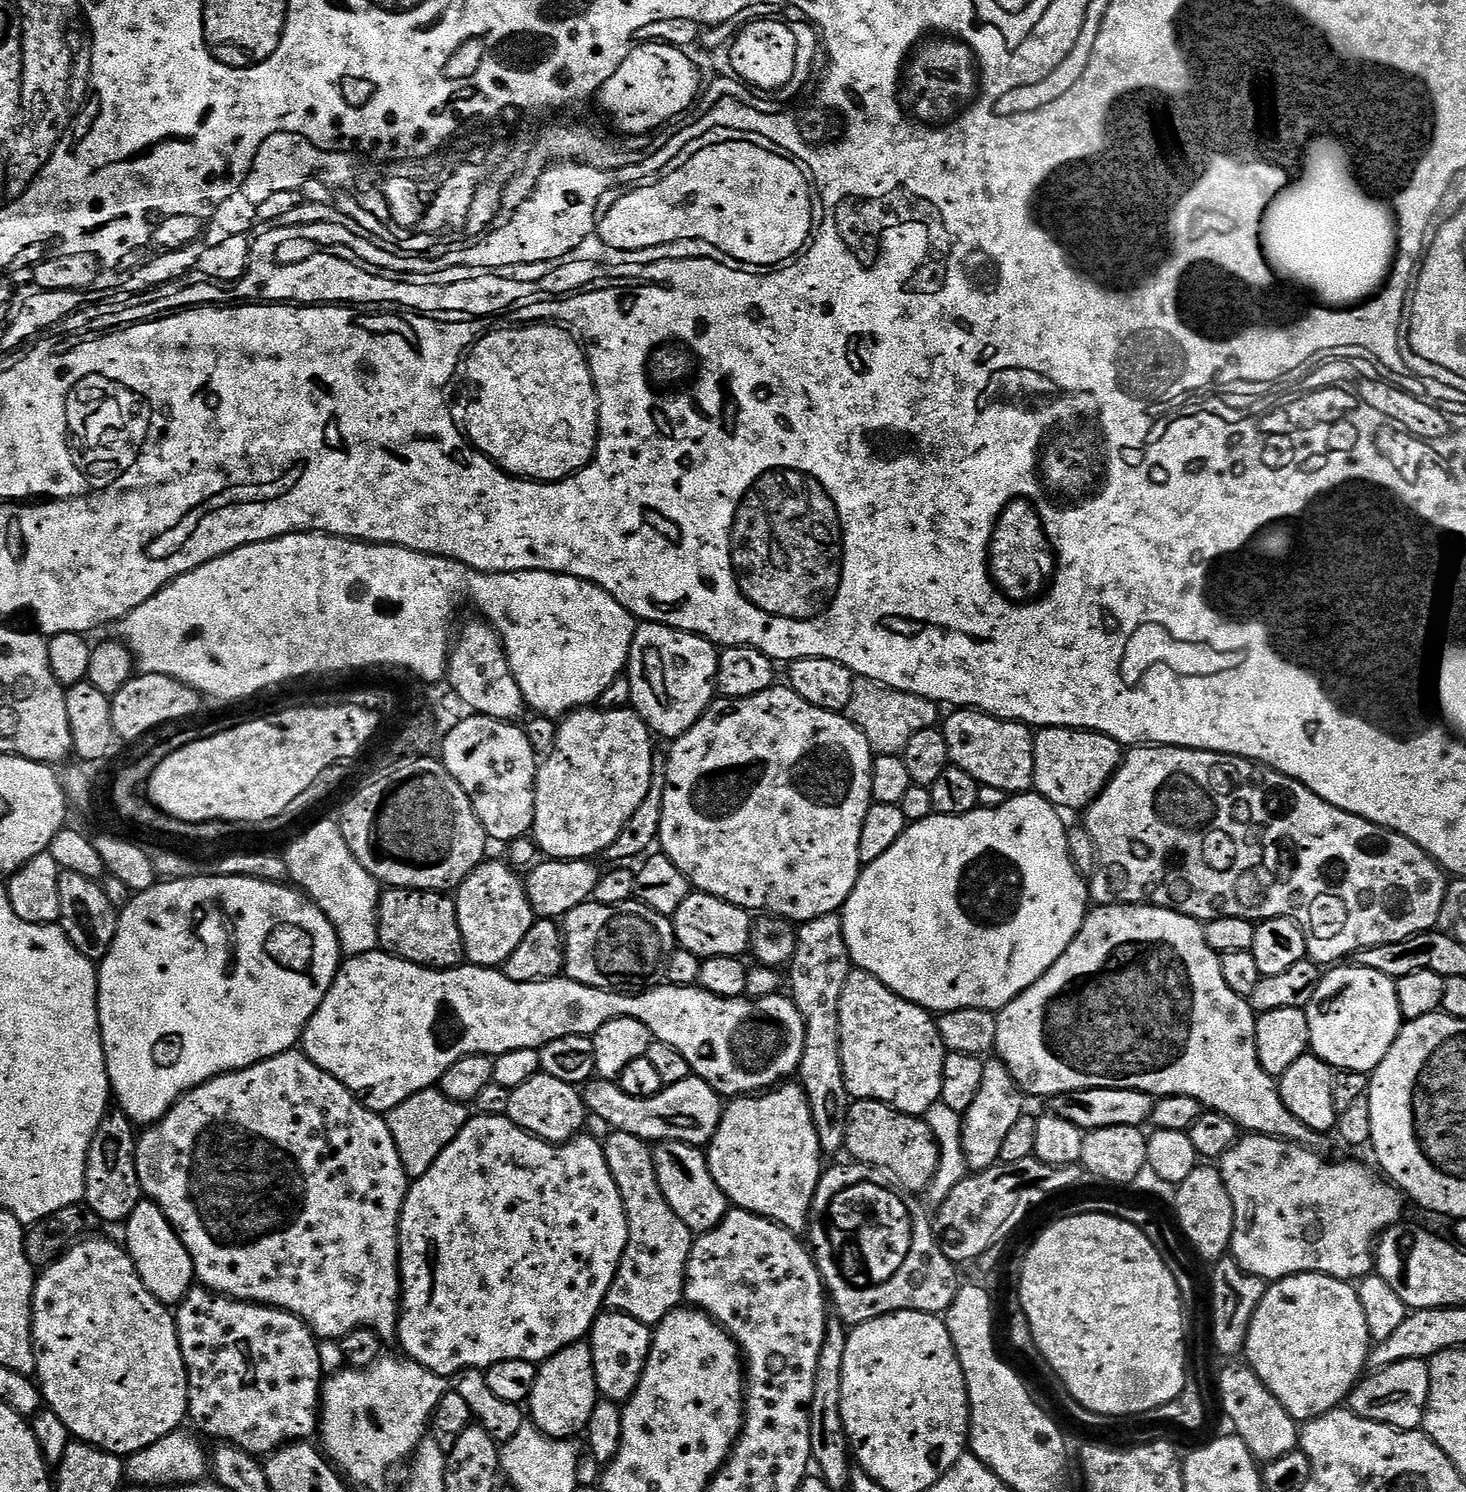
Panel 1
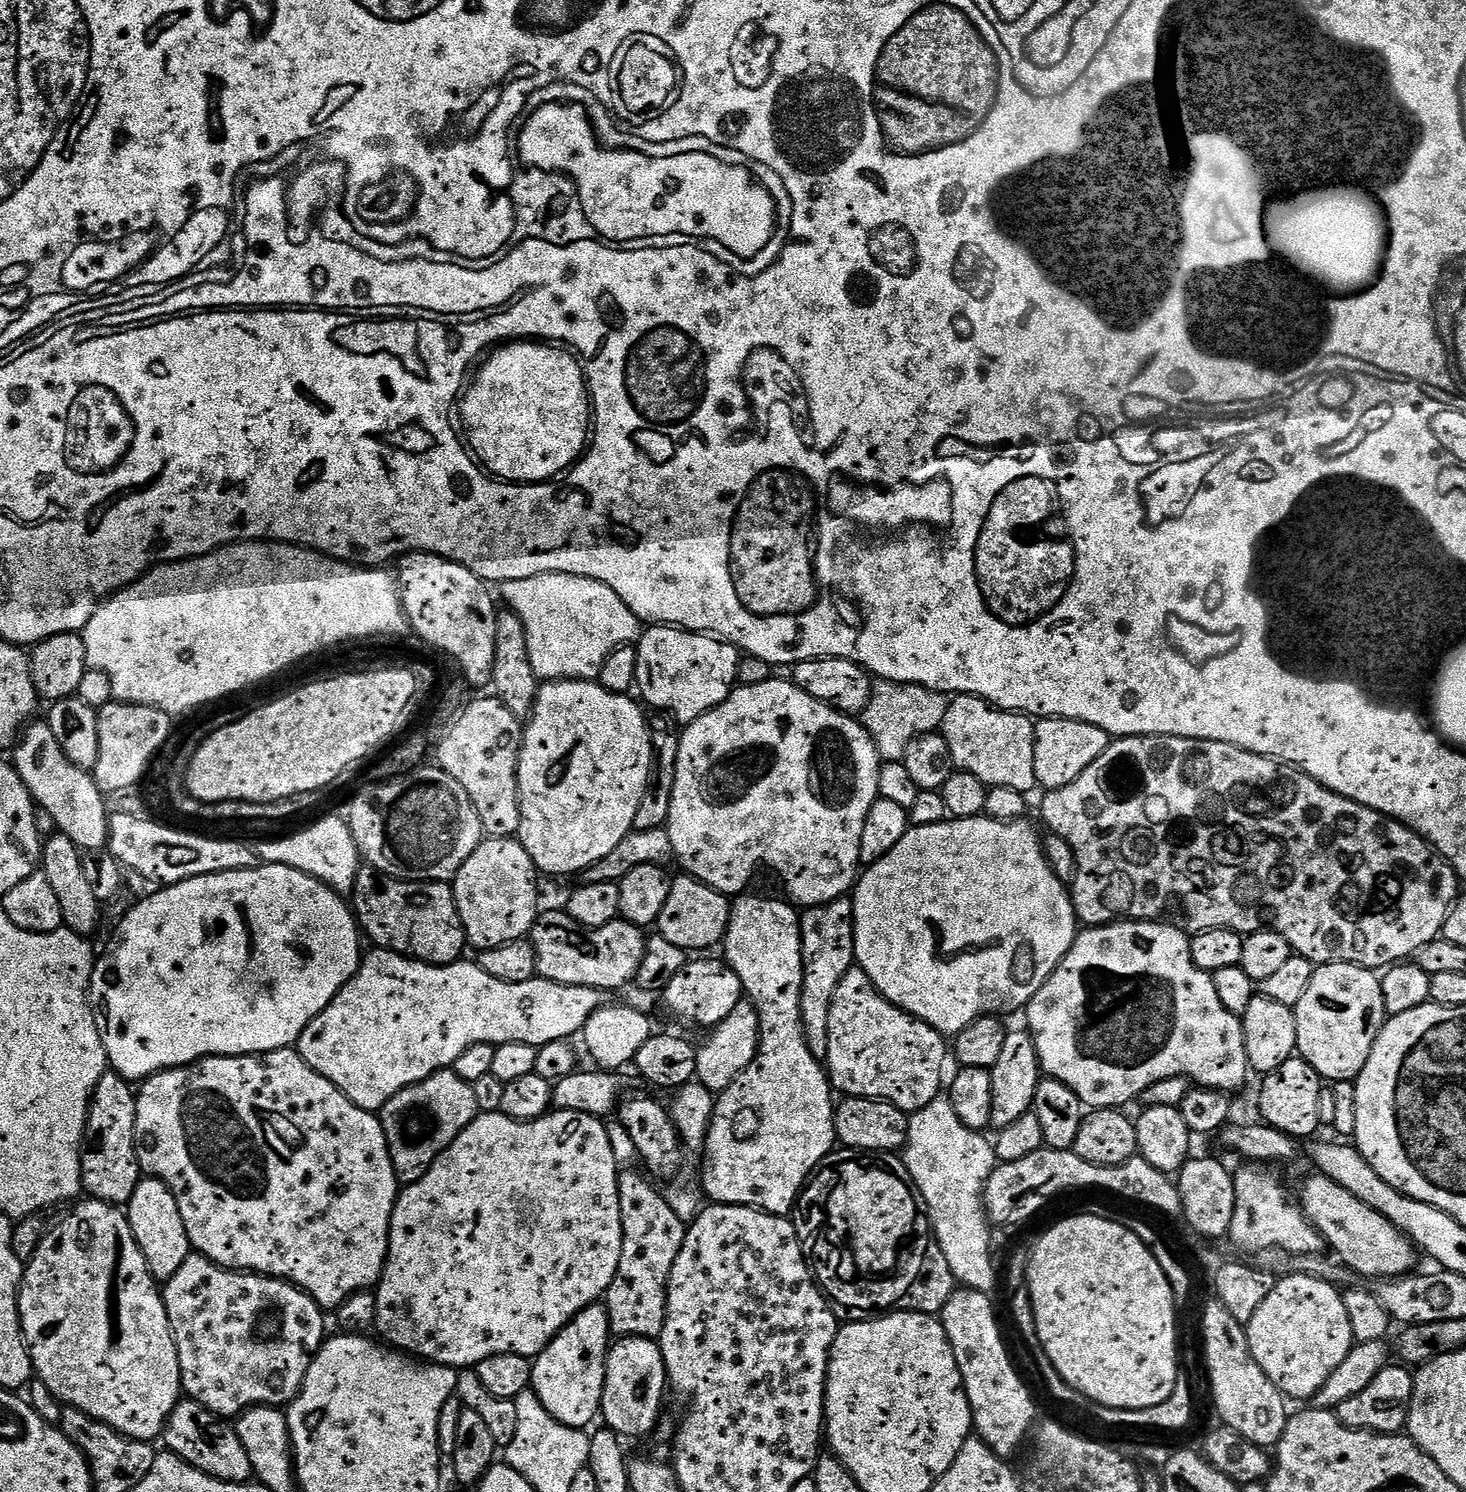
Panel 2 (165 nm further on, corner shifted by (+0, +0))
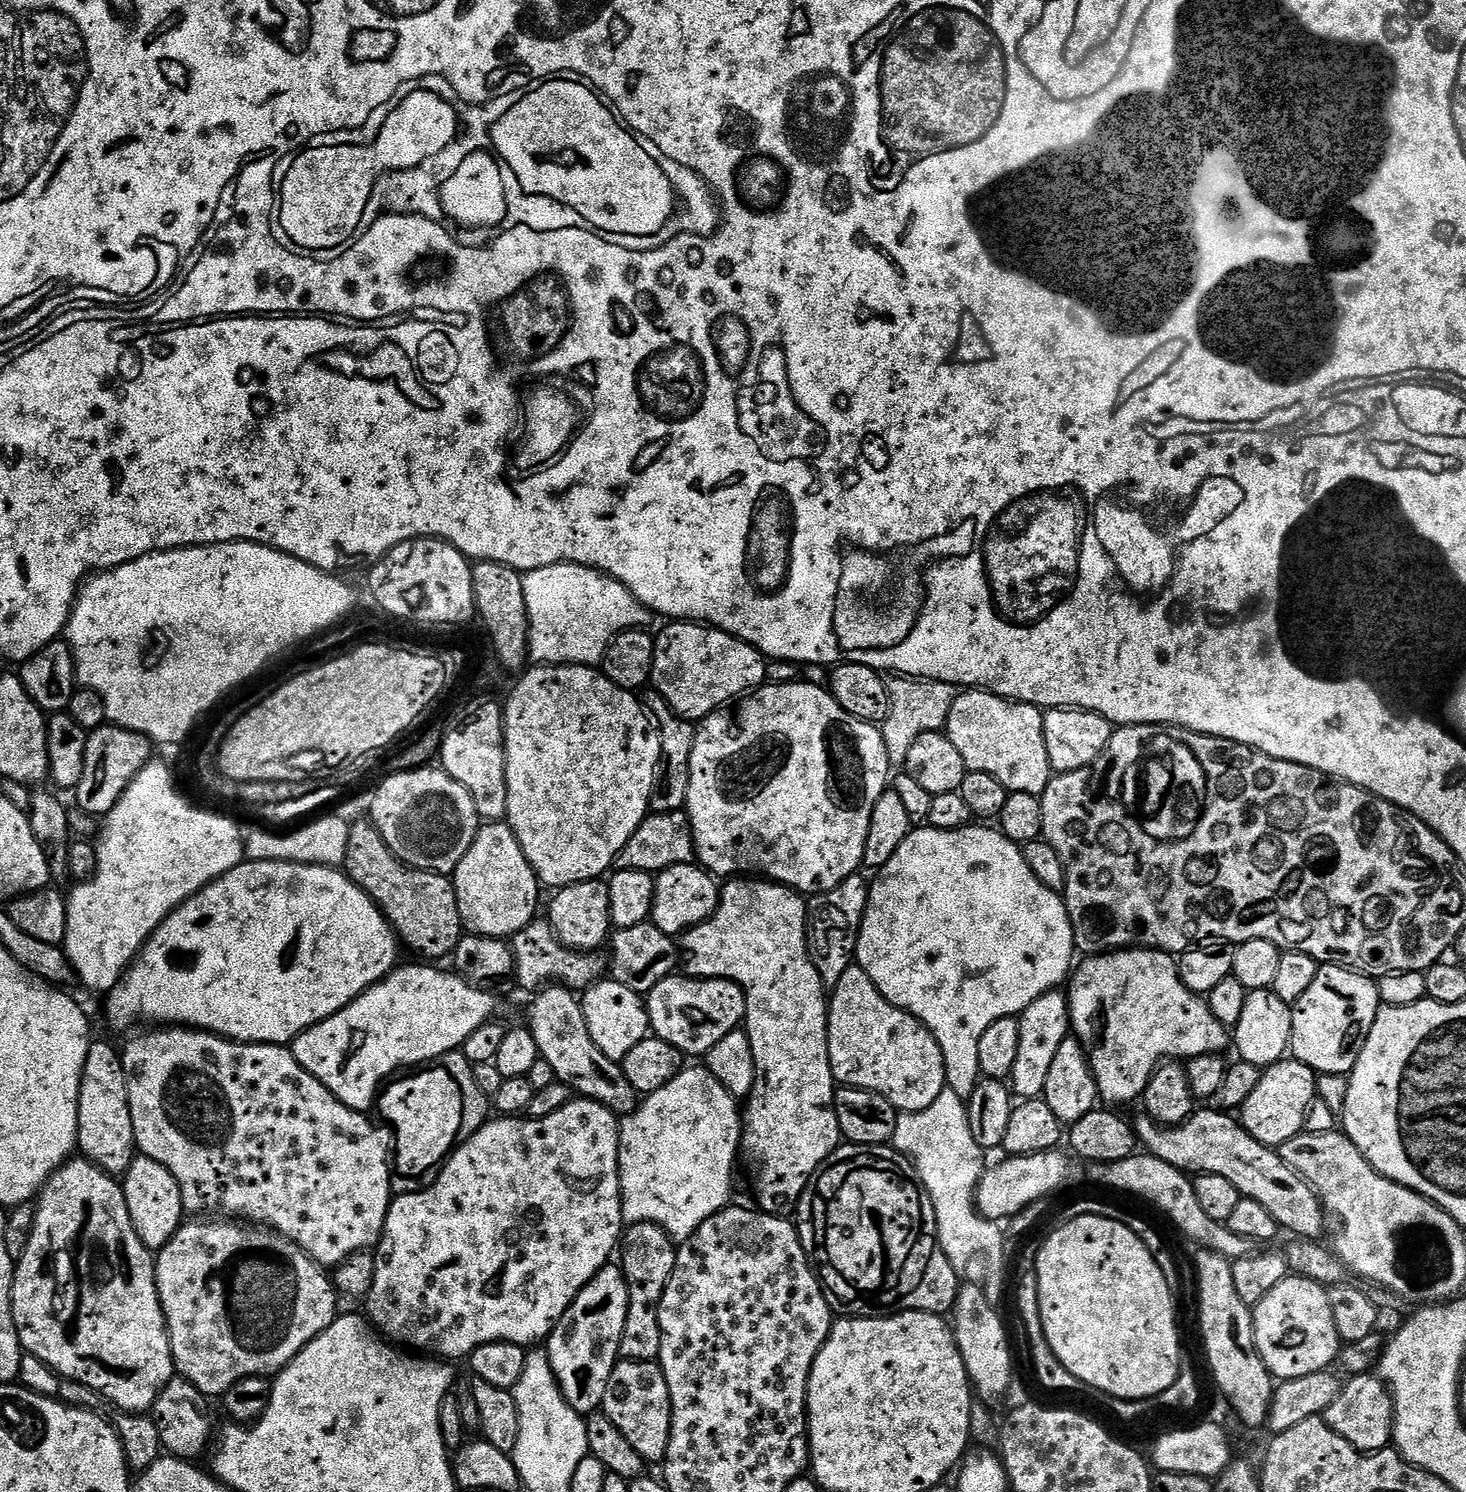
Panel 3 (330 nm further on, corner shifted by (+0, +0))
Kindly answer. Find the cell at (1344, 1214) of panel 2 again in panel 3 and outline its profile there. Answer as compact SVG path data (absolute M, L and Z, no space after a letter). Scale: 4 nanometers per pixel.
M1215 1110L1216 1112L1193 1111L1192 1117L1185 1120L1184 1123L1175 1126L1161 1126L1147 1114L1140 1114L1137 1120L1134 1120L1136 1130L1136 1139L1141 1145L1144 1144L1151 1155L1157 1156L1162 1162L1168 1162L1180 1172L1185 1174L1218 1174L1218 1178L1226 1178L1226 1182L1234 1182L1234 1186L1246 1200L1258 1202L1268 1211L1277 1225L1284 1228L1296 1238L1316 1238L1319 1232L1324 1228L1326 1213L1324 1206L1320 1202L1320 1197L1311 1186L1307 1184L1290 1165L1284 1163L1280 1157L1279 1151L1266 1147L1262 1142L1258 1142L1244 1129L1243 1123L1235 1115L1229 1114L1224 1110Z

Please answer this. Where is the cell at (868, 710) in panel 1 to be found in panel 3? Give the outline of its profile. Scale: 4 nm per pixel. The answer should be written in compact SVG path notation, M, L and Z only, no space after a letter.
M899 674L893 675L887 681L887 686L888 717L882 721L886 754L889 765L902 766L906 762L906 754L910 754L910 746L914 746L917 738L922 738L922 734L927 732L939 732L947 725L958 688L955 684L921 680Z

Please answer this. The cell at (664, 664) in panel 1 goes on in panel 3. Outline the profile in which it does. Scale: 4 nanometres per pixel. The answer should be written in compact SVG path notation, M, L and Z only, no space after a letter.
M672 622L667 626L669 628L661 636L655 637L656 653L650 684L656 687L655 695L661 696L676 715L699 722L711 712L723 709L727 700L735 701L765 683L768 674L766 657L752 644L731 636L721 628L705 626L700 622Z

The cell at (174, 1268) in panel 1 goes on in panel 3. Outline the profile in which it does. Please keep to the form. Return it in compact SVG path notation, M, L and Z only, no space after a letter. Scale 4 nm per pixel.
M137 1155L122 1177L122 1187L138 1238L146 1245L149 1252L159 1253L160 1249L168 1245L170 1238L174 1238L174 1234L180 1229L186 1216L180 1184L174 1178L174 1174L166 1170L166 1166Z

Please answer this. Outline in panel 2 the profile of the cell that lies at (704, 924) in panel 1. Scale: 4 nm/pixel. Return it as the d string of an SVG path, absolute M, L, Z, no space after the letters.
M687 874L675 877L670 886L670 894L666 898L666 906L662 906L662 914L658 921L658 935L666 938L666 942L674 942L674 946L683 948L689 954L700 954L703 948L712 948L723 941L728 932L728 920L732 917L732 904L723 892L706 886L701 880Z

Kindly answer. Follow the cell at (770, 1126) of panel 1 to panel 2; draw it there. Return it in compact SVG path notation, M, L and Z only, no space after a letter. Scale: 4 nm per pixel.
M744 894L732 904L732 917L728 920L728 932L723 938L723 959L738 974L738 978L744 987L744 996L758 1010L758 1022L760 1023L760 1049L756 1052L754 1062L730 1086L726 1086L724 1092L715 1097L716 1105L712 1111L712 1121L708 1127L708 1136L704 1139L702 1155L704 1155L704 1192L709 1196L712 1204L740 1204L744 1208L759 1208L761 1212L768 1212L771 1216L793 1215L796 1201L800 1193L804 1191L810 1177L816 1169L823 1164L827 1156L831 1156L837 1147L836 1139L836 1108L834 1100L834 1089L830 1083L829 1073L825 1065L814 1054L810 1054L810 1048L804 1041L804 1023L802 1022L802 978L804 977L804 959L802 958L802 938L800 937L800 916L797 909L791 903L780 900L767 900L764 896L748 896Z

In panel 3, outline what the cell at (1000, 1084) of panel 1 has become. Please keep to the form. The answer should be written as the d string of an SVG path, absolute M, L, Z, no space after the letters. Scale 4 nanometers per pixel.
M1060 990L1042 994L1034 1002L1030 1002L1030 1006L1026 1006L1018 1019L1018 1058L1014 1058L1010 1088L1021 1101L1034 1100L1043 1097L1046 1077L1050 1074L1050 1065L1054 1063L1054 1053L1070 1036L1067 995Z

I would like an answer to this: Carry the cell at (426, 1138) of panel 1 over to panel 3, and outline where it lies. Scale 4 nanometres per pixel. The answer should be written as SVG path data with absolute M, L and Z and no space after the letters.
M457 1050L383 1085L378 1108L380 1104L383 1123L394 1133L394 1172L399 1179L401 1176L404 1180L420 1180L427 1172L435 1173L461 1138L471 1136L488 1122L491 1103L476 1086L472 1069L463 1051Z

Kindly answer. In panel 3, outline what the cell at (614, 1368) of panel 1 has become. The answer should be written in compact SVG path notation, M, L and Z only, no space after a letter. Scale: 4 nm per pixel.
M625 1359L617 1362L610 1374L610 1382L606 1382L606 1398L602 1411L624 1435L626 1442L630 1442L634 1450L638 1450L645 1462L663 1461L668 1452L672 1429L672 1399L659 1363Z

